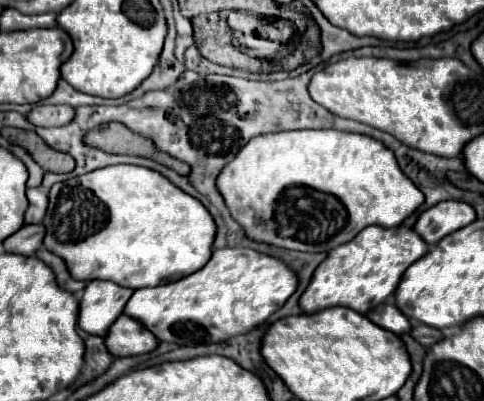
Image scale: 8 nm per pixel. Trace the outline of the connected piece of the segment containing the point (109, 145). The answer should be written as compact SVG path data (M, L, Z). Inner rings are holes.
M109 122L109 124L103 124L101 128L89 130L83 142L87 146L99 148L99 150L105 150L111 154L131 154L131 156L151 158L151 160L175 170L181 176L189 174L189 166L185 166L179 160L173 160L165 152L159 152L149 138L139 136L139 134L131 132L129 128L125 128L123 124L117 124L117 122Z

